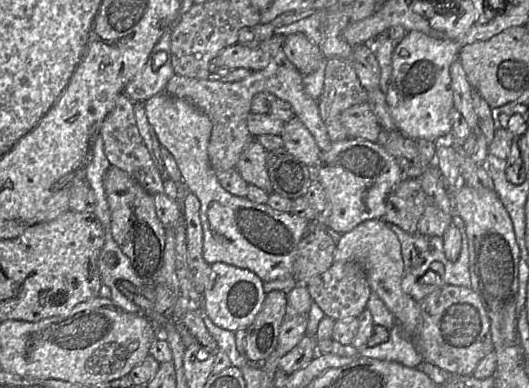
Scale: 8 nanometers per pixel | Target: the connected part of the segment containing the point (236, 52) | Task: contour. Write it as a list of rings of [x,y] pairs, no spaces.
[[[273,35],[262,41],[257,47],[250,48],[239,43],[223,49],[209,63],[209,73],[244,68],[250,71],[264,69],[272,57],[282,49],[285,37]]]

